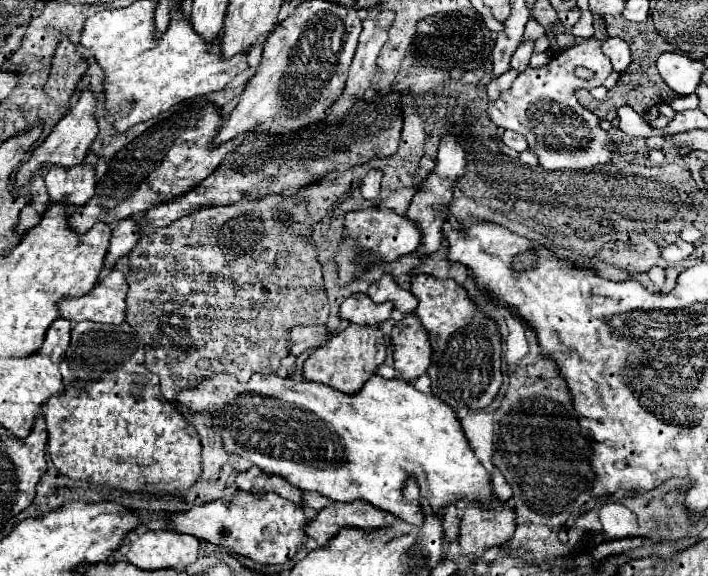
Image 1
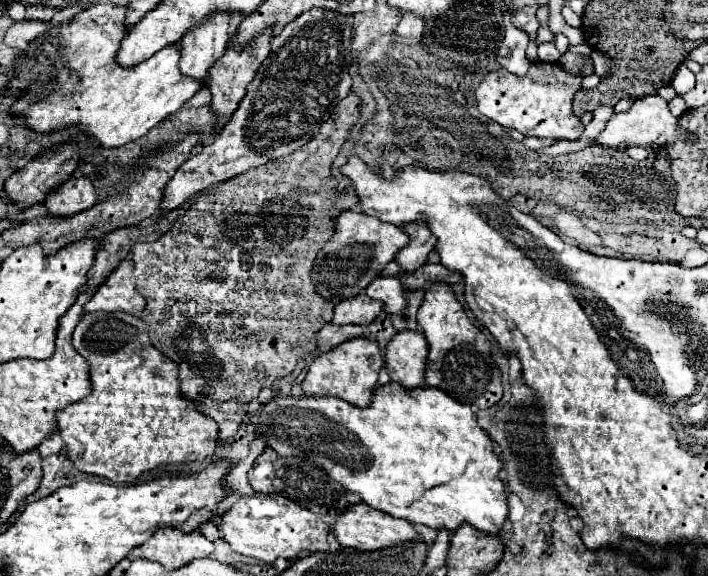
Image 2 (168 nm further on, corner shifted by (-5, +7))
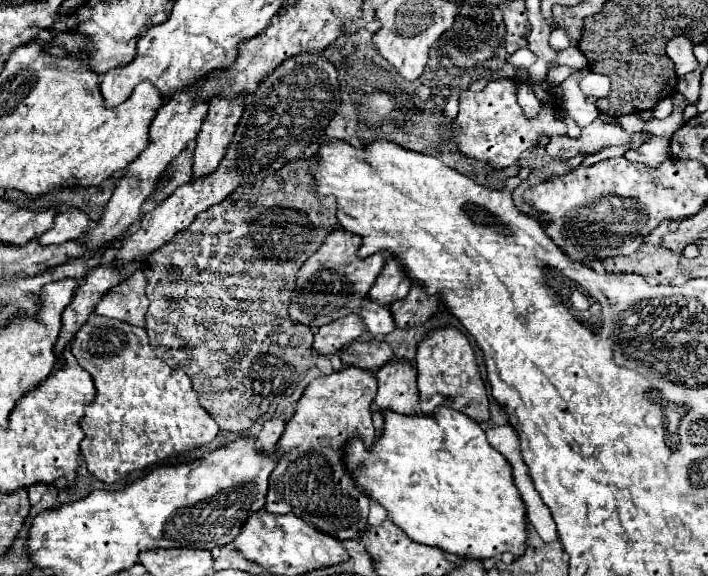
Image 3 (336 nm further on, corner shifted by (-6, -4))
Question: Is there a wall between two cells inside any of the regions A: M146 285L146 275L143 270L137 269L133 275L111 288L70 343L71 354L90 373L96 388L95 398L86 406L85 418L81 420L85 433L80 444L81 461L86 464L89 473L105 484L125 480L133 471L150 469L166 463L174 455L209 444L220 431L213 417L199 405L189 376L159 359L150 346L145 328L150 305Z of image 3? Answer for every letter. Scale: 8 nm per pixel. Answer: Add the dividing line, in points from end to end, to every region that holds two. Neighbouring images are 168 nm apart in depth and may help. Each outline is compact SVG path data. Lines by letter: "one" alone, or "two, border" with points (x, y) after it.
A: two, border (94, 314), (117, 318), (144, 328)

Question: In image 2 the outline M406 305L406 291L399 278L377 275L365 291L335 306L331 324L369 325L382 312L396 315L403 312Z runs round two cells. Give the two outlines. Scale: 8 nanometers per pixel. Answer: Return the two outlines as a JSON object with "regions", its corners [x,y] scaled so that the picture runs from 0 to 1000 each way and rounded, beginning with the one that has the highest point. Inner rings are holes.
{"regions":[[[[532,477],[520,498],[516,510],[541,524],[541,542],[559,547],[573,536],[573,505],[564,483],[556,479]]],[[[508,507],[506,514],[486,519],[472,535],[472,550],[468,563],[472,564],[521,564],[534,554],[541,542],[541,524]]]]}

